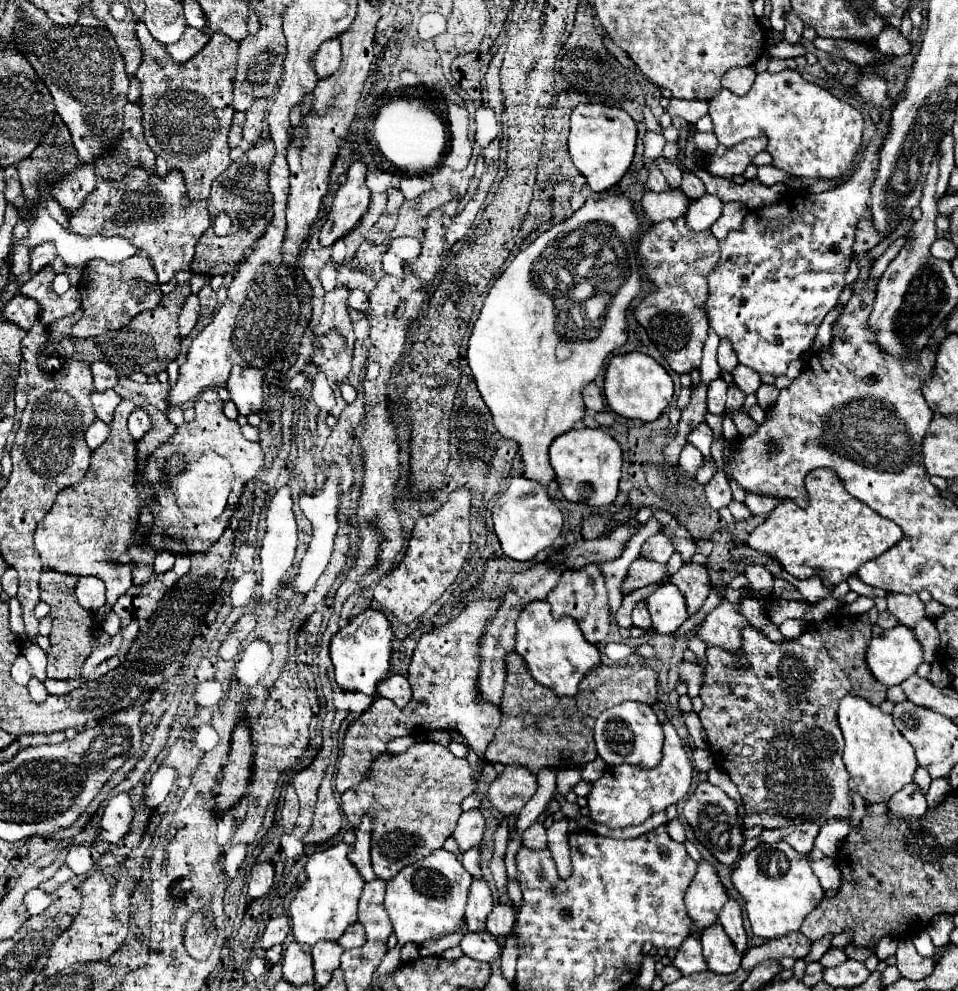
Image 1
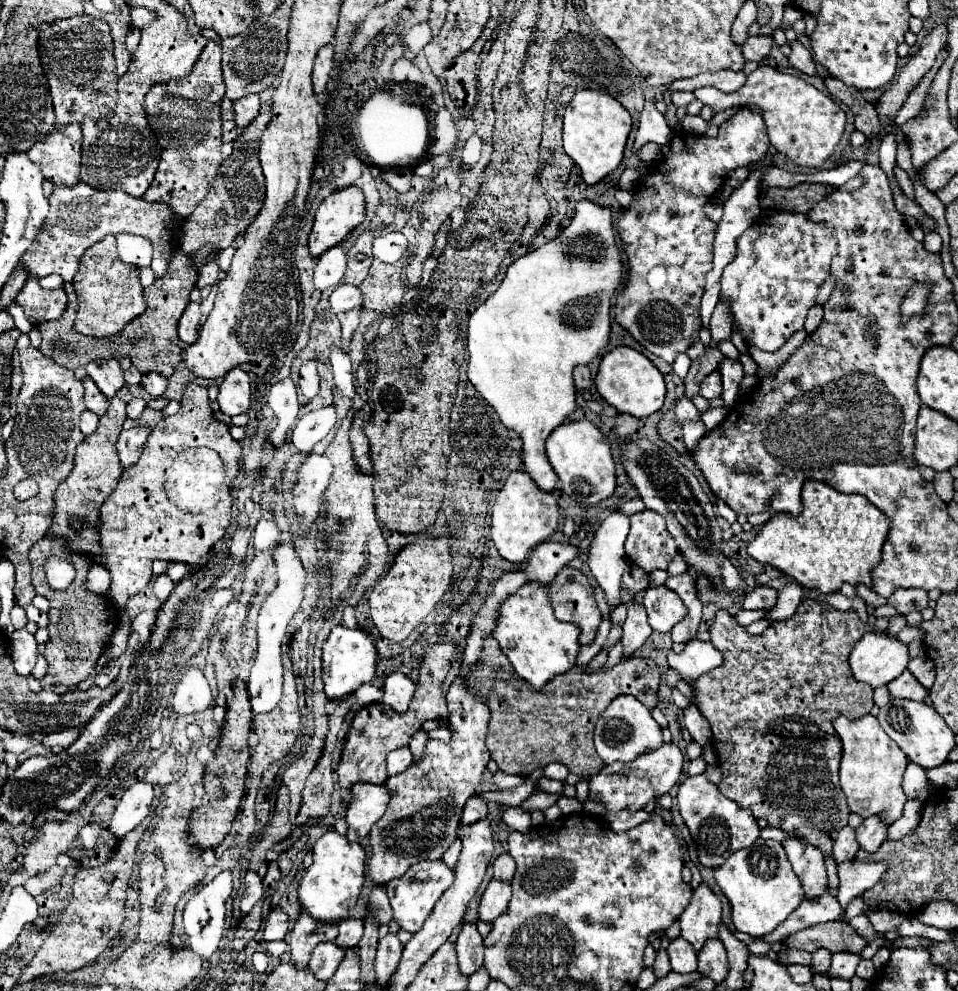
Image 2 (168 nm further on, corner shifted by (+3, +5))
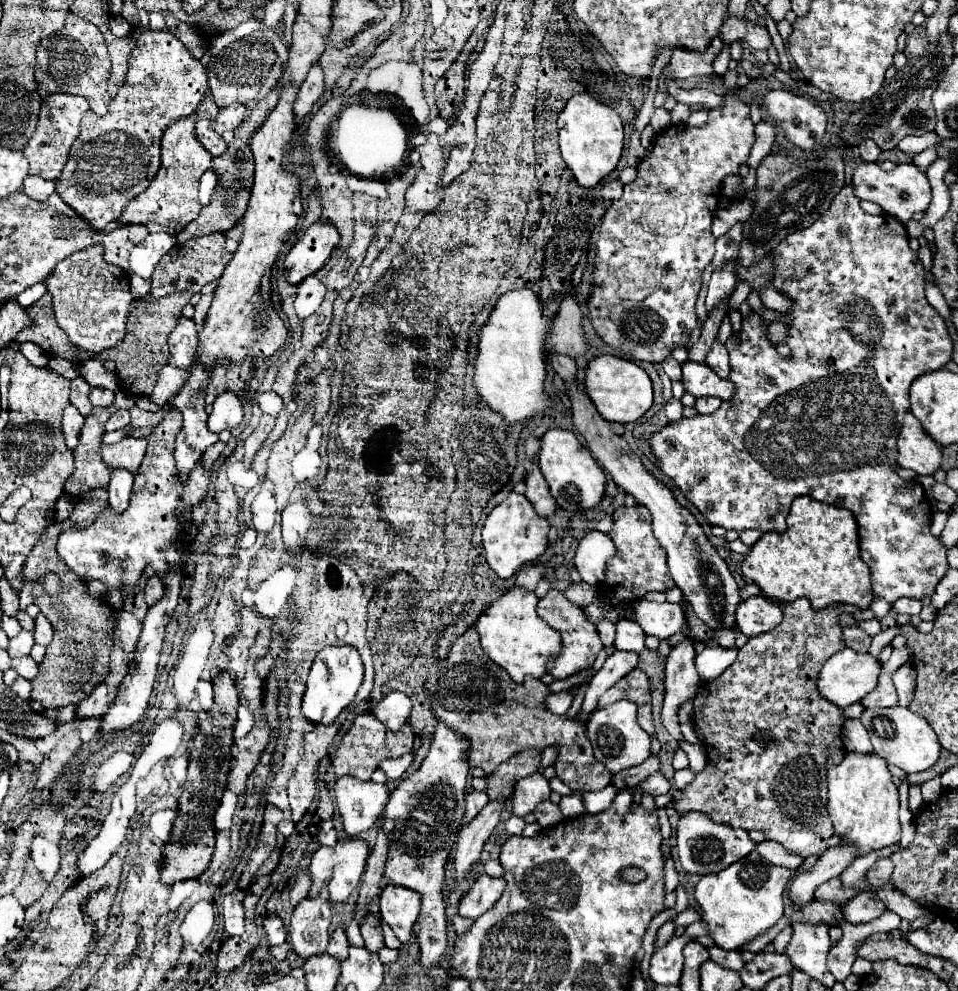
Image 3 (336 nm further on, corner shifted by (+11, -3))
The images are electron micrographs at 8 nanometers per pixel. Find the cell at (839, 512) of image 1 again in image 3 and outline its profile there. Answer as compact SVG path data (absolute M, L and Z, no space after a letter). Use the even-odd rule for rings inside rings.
M809 496L793 500L783 534L767 532L751 546L741 572L745 578L757 582L767 598L791 602L805 596L815 610L831 604L853 604L867 610L873 600L871 572L861 560L859 526L853 512L815 502Z

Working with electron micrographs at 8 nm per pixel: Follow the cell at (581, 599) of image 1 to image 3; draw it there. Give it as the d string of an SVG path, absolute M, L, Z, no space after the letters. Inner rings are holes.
M551 590L547 596L543 596L543 598L539 600L537 614L539 614L551 628L559 630L561 640L563 640L563 650L561 650L561 654L559 654L551 664L547 664L547 668L549 668L547 672L549 672L549 674L553 674L555 678L561 680L561 678L567 678L567 676L571 676L571 674L577 674L579 670L583 670L583 668L587 668L587 666L591 666L591 664L595 662L599 650L603 648L603 642L601 642L597 630L595 630L595 626L593 626L593 624L587 620L587 616L583 614L583 610L581 610L577 604L573 604L571 600L567 600L563 592Z

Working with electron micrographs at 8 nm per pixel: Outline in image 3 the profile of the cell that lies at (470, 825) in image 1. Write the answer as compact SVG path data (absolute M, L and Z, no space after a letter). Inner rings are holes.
M477 790L469 792L467 798L465 798L465 804L467 804L467 808L465 808L465 822L471 822L473 816L477 816L487 806L487 802L489 802L489 798L487 798L485 792L477 792Z

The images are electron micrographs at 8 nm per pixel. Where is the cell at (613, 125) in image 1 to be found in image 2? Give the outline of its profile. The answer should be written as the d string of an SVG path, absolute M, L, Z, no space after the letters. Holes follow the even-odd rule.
M579 90L563 114L563 148L581 168L587 186L597 184L619 166L629 132L631 114L615 98L599 90Z

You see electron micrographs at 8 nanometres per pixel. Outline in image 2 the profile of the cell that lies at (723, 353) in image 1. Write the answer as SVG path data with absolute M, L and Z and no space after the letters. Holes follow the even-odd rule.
M719 300L719 304L715 306L715 312L711 316L711 324L709 324L709 330L711 330L711 336L715 342L721 342L731 336L729 322L731 322L731 316L727 316L727 304L723 304L723 300Z

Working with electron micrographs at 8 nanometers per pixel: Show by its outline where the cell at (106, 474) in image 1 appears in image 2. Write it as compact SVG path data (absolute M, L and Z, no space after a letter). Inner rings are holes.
M123 386L113 398L111 404L105 412L105 416L99 418L99 428L97 432L93 432L91 436L85 436L83 442L79 444L77 452L75 452L75 466L71 470L71 474L59 484L57 492L55 492L55 516L53 516L53 524L49 534L51 536L63 536L67 546L73 552L81 552L83 556L95 558L99 556L99 532L97 532L97 524L99 524L99 508L103 504L103 500L115 490L119 476L121 476L121 464L117 458L117 448L115 448L115 440L119 438L119 432L123 428L125 422L125 406L131 400L131 392L127 390L127 386ZM71 516L85 516L85 526L79 532L73 532L69 526Z

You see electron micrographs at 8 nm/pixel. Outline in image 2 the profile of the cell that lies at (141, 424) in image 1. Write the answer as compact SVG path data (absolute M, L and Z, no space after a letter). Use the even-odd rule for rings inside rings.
M129 426L121 432L119 442L117 442L117 452L119 452L123 472L137 464L147 436L149 436L149 432L143 426Z

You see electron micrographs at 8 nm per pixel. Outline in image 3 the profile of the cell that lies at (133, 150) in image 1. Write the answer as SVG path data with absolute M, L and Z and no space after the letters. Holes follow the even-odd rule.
M135 24L131 38L135 48L129 54L125 84L119 88L117 96L111 98L105 116L83 114L81 132L55 182L63 202L75 208L85 220L91 220L93 228L101 230L109 222L117 222L129 200L141 194L153 180L161 164L159 144L163 128L171 124L171 120L189 116L209 88L201 60L197 60L167 28L155 32Z

